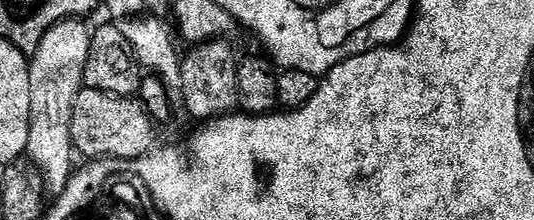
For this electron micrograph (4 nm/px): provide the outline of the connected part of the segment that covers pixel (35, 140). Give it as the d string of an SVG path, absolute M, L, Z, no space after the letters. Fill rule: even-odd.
M79 18L72 20L61 20L51 28L40 40L40 44L29 60L31 76L31 116L30 116L30 138L27 141L26 153L28 159L33 159L32 167L39 173L44 187L60 194L67 186L69 177L75 171L73 156L75 149L72 142L71 120L72 111L75 109L75 100L79 97L85 82L85 67L87 66L87 54L90 50L90 38L92 33L86 21Z

